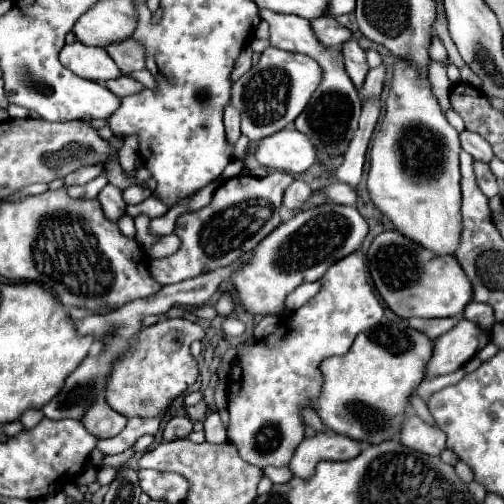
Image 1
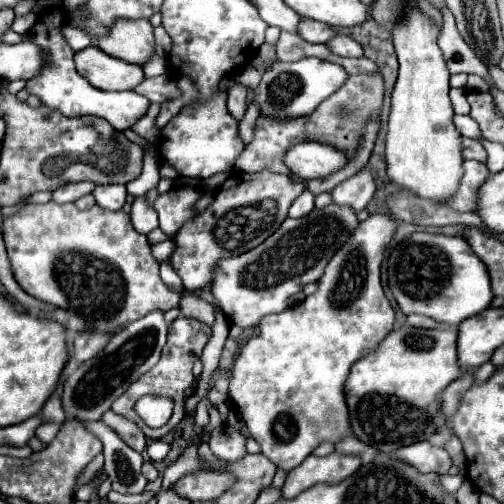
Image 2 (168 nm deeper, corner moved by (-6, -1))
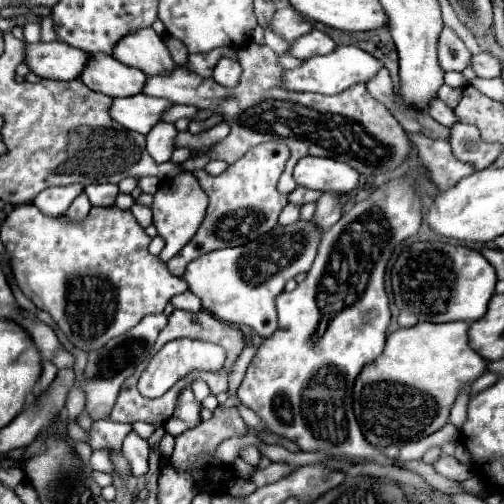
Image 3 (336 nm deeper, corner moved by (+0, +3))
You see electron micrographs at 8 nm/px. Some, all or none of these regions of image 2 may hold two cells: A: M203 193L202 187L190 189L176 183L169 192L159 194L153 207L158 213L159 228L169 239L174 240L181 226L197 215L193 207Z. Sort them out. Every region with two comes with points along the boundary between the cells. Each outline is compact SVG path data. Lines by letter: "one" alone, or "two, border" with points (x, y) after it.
A: one

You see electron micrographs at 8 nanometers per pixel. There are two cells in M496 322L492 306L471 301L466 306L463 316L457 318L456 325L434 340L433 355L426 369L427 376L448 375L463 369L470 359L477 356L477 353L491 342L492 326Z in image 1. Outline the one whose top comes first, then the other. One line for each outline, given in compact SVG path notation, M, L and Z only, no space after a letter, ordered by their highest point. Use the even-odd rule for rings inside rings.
M471 301L471 303L466 306L463 317L476 322L479 327L488 332L491 332L492 326L497 322L494 317L494 310L492 310L492 306L487 305L487 303L480 303L476 301Z
M466 317L457 318L452 329L434 340L433 355L426 369L427 376L448 375L463 369L490 342L491 332Z

